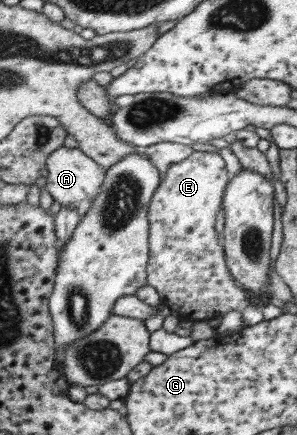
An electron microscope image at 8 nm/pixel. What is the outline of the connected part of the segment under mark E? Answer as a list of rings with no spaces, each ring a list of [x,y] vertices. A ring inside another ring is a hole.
[[[193,151],[186,159],[179,161],[178,163],[169,166],[169,170],[165,171],[164,179],[159,181],[158,187],[154,190],[151,195],[148,211],[146,213],[146,223],[147,223],[147,241],[148,241],[148,258],[145,267],[146,272],[146,284],[152,287],[160,297],[161,305],[166,310],[166,312],[173,313],[179,319],[191,319],[192,321],[196,319],[206,319],[208,321],[209,317],[221,316],[227,311],[232,311],[232,309],[239,310],[242,309],[246,304],[244,298],[244,291],[242,287],[239,287],[237,283],[230,279],[228,276],[228,270],[225,266],[225,260],[222,250],[221,237],[215,233],[214,223],[215,217],[221,208],[222,196],[224,193],[224,188],[228,183],[230,178],[229,173],[224,168],[224,162],[218,152],[210,151]]]

